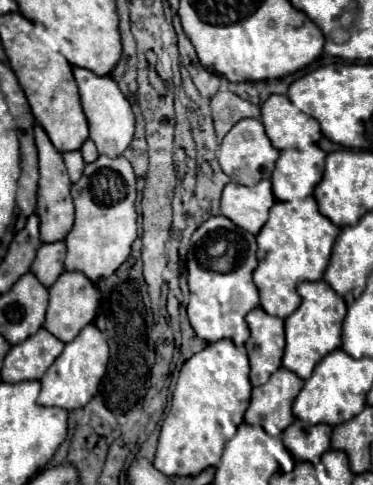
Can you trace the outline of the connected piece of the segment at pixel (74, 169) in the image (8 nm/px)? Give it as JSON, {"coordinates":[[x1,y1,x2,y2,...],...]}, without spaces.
{"coordinates":[[76,150,76,152,66,152,64,154,64,164,66,164,66,170,68,170,68,176,70,176,70,182,78,182,80,180,80,174,86,166,86,162,82,160,82,154]]}

